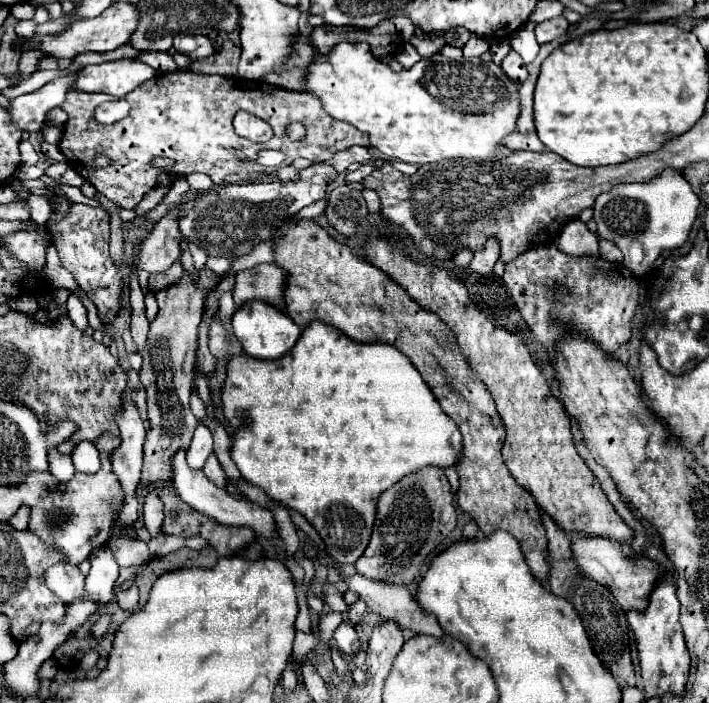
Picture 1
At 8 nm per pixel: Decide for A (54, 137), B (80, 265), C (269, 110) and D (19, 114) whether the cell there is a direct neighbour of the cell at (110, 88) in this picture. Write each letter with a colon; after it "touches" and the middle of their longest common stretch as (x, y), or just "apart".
A: apart
B: apart
C: touches (91, 92)
D: touches (72, 82)

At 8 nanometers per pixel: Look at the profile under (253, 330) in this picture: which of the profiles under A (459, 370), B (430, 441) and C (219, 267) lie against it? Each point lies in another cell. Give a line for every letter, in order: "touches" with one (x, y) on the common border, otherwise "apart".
A: touches (292, 320)
B: touches (277, 357)
C: apart

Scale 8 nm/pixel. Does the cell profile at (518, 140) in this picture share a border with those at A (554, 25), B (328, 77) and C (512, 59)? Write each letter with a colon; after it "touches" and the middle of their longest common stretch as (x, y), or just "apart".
A: touches (550, 41)
B: touches (518, 116)
C: touches (528, 74)

